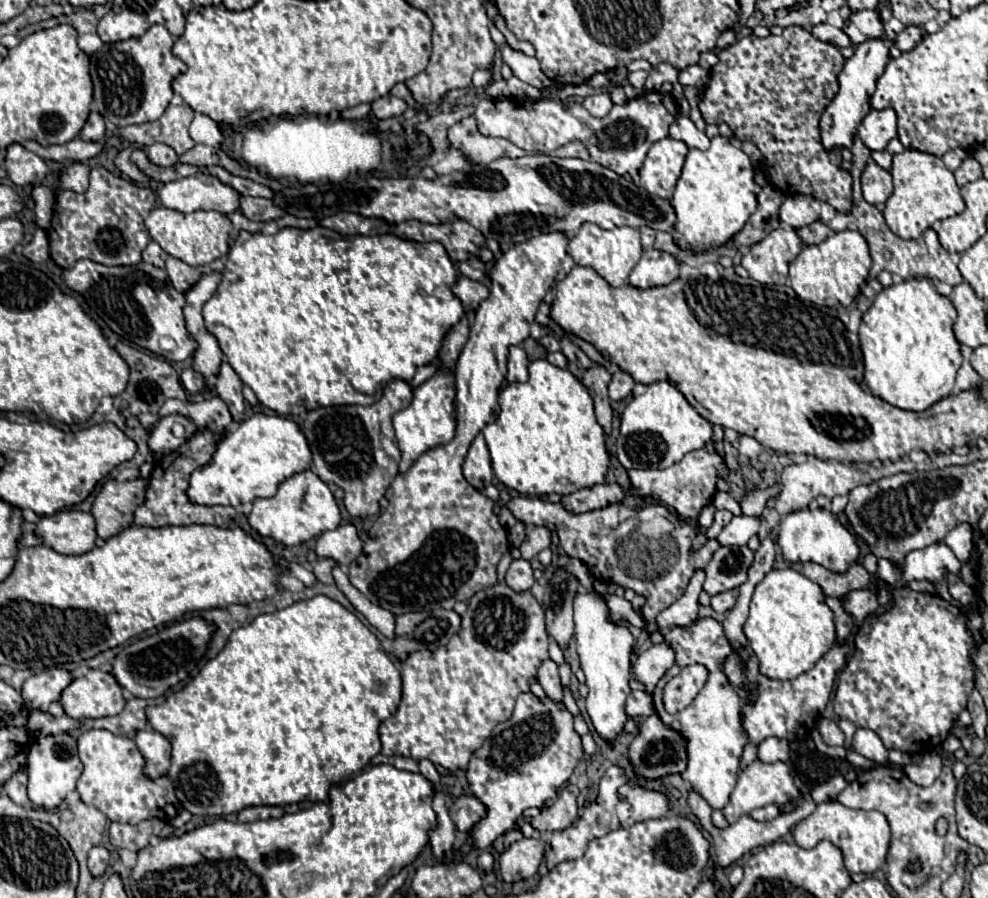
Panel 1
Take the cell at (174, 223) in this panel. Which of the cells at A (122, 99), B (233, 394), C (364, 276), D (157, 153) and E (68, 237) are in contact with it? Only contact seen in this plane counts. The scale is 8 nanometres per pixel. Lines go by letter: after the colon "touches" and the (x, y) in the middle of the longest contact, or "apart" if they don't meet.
A: apart
B: apart
C: touches (228, 249)
D: apart
E: touches (147, 229)

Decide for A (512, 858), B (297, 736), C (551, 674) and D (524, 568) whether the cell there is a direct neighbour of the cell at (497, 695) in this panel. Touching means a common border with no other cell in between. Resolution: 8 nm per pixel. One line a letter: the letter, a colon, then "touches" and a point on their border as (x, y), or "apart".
A: apart
B: touches (394, 711)
C: touches (539, 666)
D: touches (515, 589)

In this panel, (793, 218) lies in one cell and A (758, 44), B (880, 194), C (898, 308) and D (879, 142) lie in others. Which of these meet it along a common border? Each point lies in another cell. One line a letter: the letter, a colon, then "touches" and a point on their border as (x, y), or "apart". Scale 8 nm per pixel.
A: touches (795, 194)
B: apart
C: apart
D: apart

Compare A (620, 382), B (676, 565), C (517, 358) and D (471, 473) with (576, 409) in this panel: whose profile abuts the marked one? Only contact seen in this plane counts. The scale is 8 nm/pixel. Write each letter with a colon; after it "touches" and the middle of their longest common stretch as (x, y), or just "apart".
A: apart
B: touches (532, 496)
C: touches (524, 381)
D: touches (489, 452)

